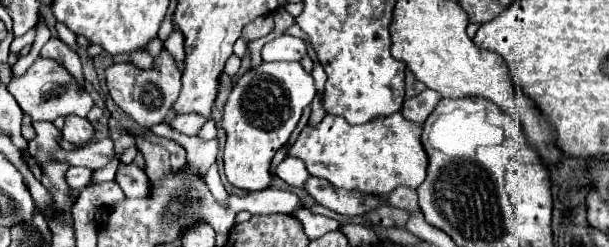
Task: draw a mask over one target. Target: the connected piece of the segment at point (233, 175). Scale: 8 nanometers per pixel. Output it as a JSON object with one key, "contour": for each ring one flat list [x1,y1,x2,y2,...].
{"contour":[[268,63,248,69,232,87,224,105,220,125,226,131,224,171,232,185,248,191,266,189,270,185,270,161,284,147,296,129,304,107,312,103,316,85,300,63]]}

